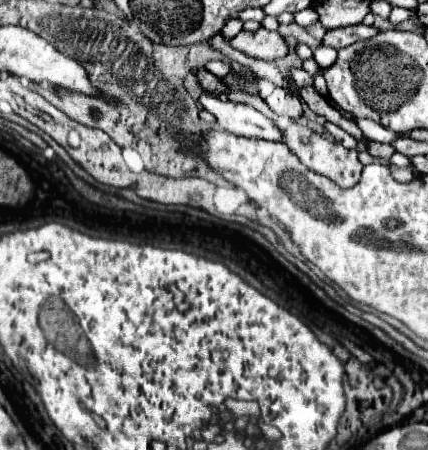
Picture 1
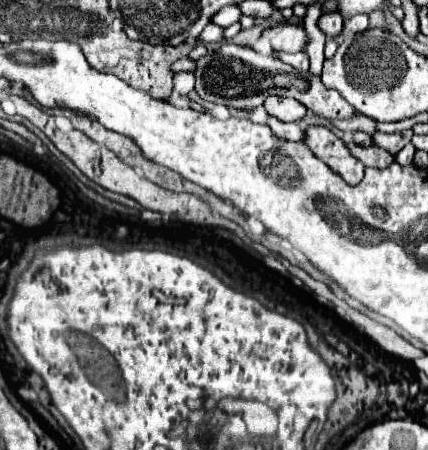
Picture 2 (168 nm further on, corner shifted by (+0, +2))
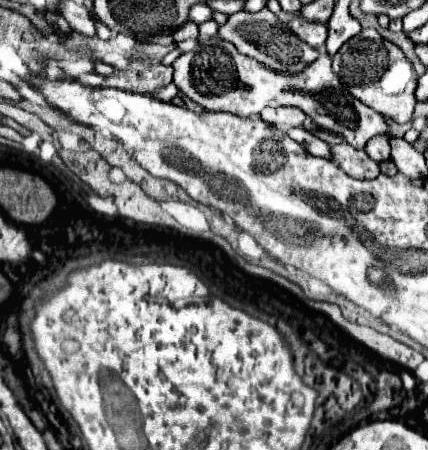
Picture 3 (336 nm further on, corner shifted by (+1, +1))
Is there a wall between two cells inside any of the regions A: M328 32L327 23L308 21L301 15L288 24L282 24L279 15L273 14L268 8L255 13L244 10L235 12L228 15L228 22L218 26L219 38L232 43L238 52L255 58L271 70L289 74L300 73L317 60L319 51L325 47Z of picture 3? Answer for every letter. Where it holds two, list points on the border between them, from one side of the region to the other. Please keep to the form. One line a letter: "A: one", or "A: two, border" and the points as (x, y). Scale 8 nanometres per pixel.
A: two, border (287, 24), (286, 26), (296, 36), (318, 51)

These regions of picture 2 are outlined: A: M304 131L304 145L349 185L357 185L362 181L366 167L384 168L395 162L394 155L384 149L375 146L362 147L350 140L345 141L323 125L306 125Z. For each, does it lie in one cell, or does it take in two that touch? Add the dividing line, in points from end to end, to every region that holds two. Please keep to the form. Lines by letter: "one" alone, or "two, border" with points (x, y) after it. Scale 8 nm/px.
A: two, border (347, 141), (346, 146), (348, 150), (366, 166)

